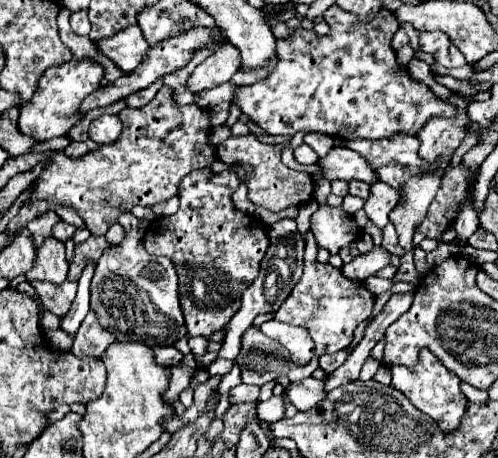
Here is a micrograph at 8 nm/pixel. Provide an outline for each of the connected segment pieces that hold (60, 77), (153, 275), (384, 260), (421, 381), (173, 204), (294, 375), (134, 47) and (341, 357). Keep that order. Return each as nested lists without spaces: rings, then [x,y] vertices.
[[[71,58],[67,62],[49,66],[49,70],[41,76],[39,88],[35,90],[33,98],[25,106],[21,106],[19,130],[37,140],[51,140],[55,136],[67,134],[69,128],[73,128],[85,116],[79,106],[89,94],[93,94],[93,90],[101,86],[103,74],[103,68],[93,60]]]
[[[121,214],[119,224],[125,228],[125,238],[121,244],[105,250],[97,262],[91,282],[91,310],[117,342],[139,342],[149,348],[171,346],[187,336],[179,302],[177,270],[169,258],[145,252],[143,232],[133,214]]]
[[[379,244],[379,246],[375,246],[371,252],[359,254],[353,262],[343,264],[341,272],[343,272],[343,276],[347,276],[347,278],[351,278],[351,280],[363,282],[365,278],[377,274],[383,266],[389,266],[389,264],[391,264],[391,254]]]
[[[427,348],[421,350],[419,358],[421,358],[419,364],[413,368],[391,366],[391,372],[393,372],[391,386],[401,390],[423,414],[431,416],[443,432],[453,432],[461,424],[461,418],[463,418],[463,414],[467,410],[467,402],[469,402],[465,398],[465,394],[461,392],[461,380],[457,378],[457,374],[447,370],[431,350],[427,350]]]
[[[173,196],[173,198],[170,198],[165,202],[155,204],[155,206],[152,207],[152,210],[157,218],[170,216],[177,212],[177,210],[179,209],[179,204],[179,197],[176,198],[176,196]]]
[[[313,358],[307,366],[303,366],[303,368],[291,368],[289,370],[289,374],[287,374],[287,378],[291,380],[291,382],[299,382],[299,380],[305,380],[305,378],[309,378],[313,372],[317,370],[317,358]]]
[[[129,26],[111,38],[97,40],[97,46],[125,74],[133,72],[141,64],[141,58],[145,58],[145,50],[149,50],[149,44],[145,42],[139,26]]]
[[[345,348],[345,350],[337,352],[337,354],[325,354],[325,356],[321,356],[319,366],[321,366],[325,372],[333,372],[333,370],[337,370],[337,368],[349,358],[351,352],[353,352],[351,348]]]

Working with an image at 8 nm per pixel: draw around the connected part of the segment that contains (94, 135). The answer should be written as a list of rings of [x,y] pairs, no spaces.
[[[99,116],[89,126],[89,138],[97,144],[111,144],[123,132],[123,124],[119,116]]]

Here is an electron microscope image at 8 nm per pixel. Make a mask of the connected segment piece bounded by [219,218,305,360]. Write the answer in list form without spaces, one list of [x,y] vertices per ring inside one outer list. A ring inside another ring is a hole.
[[[283,218],[275,224],[267,224],[265,226],[267,238],[269,238],[269,248],[265,258],[261,260],[261,270],[259,276],[253,280],[251,288],[245,290],[243,298],[241,298],[241,308],[239,312],[229,320],[227,324],[227,334],[223,340],[223,348],[219,350],[221,358],[229,358],[235,360],[235,356],[241,350],[241,336],[245,334],[245,330],[253,324],[253,318],[257,314],[265,314],[265,312],[275,312],[279,308],[281,302],[285,302],[285,298],[291,294],[293,286],[301,280],[303,274],[303,250],[305,250],[305,240],[297,228],[297,222],[293,218]]]

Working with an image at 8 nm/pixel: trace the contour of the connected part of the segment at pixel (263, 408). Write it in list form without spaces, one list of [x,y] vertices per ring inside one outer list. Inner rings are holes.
[[[272,396],[266,401],[258,402],[256,413],[261,421],[267,423],[274,423],[283,419],[283,397]]]

